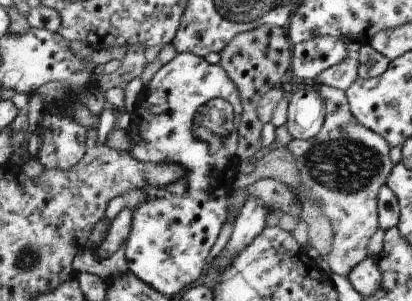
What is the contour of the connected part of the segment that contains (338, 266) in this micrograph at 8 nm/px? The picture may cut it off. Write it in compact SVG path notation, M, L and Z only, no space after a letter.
M317 84L319 98L323 101L325 109L321 130L309 138L309 140L294 139L288 145L291 154L297 160L299 166L299 178L303 188L309 190L309 196L313 196L313 202L319 204L321 214L329 220L333 228L333 239L331 239L331 250L323 257L331 272L339 276L347 277L351 268L358 265L367 257L367 242L369 237L377 230L376 196L384 184L392 164L389 160L387 142L376 132L371 132L367 127L359 123L350 112L349 103L343 90Z

